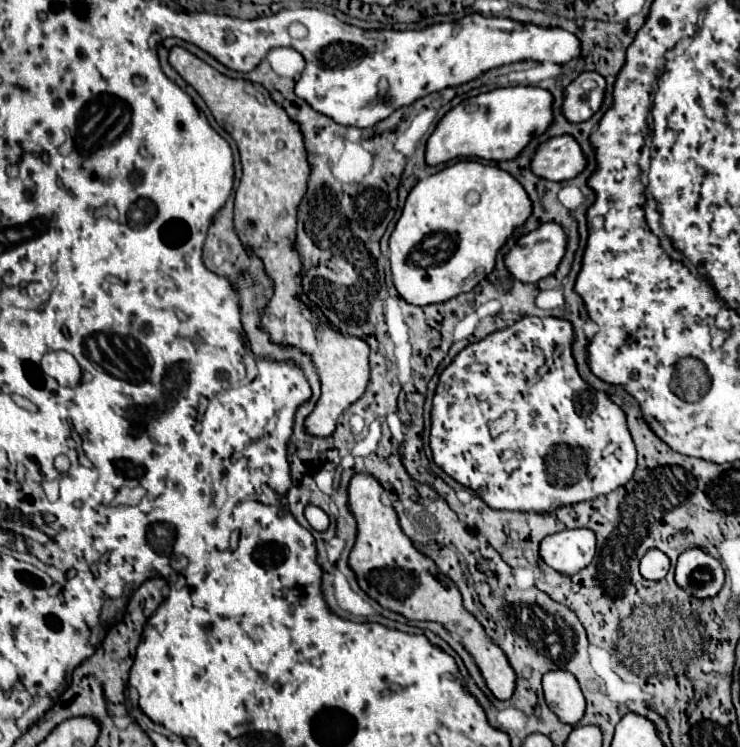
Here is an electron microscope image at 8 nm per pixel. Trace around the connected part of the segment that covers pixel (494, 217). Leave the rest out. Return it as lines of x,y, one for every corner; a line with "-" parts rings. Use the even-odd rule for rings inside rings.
458,161
426,179
422,179
408,195
406,199
406,205
402,209
402,217
398,219
396,223
396,229
390,237
390,265
392,265
392,279
394,279
394,285
398,289
398,293
412,305
430,305
430,303
442,303
442,301
448,301
460,293
466,293
466,291
472,291
482,279
486,279
492,269
496,267
496,255
498,251
502,249
502,245
512,237
512,233
524,225
524,221
528,221
528,217
532,215
532,201
528,201
528,193
524,193
524,187
506,171
498,169
498,167
492,167
492,165
482,165
478,161
-
470,191
476,191
480,195
480,201
478,203
468,203
466,201
466,195

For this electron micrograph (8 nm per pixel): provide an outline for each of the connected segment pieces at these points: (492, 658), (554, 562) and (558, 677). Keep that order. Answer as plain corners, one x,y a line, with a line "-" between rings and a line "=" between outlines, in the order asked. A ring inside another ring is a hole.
356,473
348,487
350,511
358,521
356,545
350,553
350,567
354,569
362,591
376,599
382,607
392,609
412,621
438,621
448,631
462,637
462,645
478,663
488,689
496,699
510,699
516,689
516,673
508,665
504,651
488,637
484,627
476,621
468,609
464,609
460,589
436,569
436,563
424,557
410,541
410,537
400,529
396,511
390,505
382,505
382,485
376,477
366,473
=
564,529
544,537
540,557
560,573
576,573
590,565
596,555
596,533
592,529
=
566,669
548,671
542,679
542,687
544,687
546,703
564,723
576,725
582,719
586,701
572,673
568,673

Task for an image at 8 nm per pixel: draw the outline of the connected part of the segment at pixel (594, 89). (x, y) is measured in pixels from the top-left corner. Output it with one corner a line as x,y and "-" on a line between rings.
588,71
578,75
568,87
566,87
566,99
564,99
564,115
570,123
582,123
588,121
604,103
606,93
606,81
600,73

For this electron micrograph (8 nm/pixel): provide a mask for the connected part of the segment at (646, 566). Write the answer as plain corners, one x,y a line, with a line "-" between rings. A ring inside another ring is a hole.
648,549
646,555
640,559
640,573
644,579
660,581
666,577
670,569
670,559
660,549

